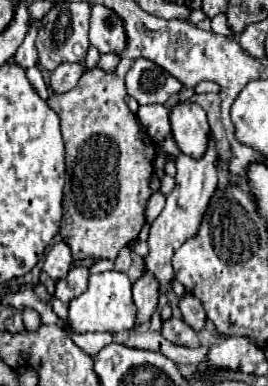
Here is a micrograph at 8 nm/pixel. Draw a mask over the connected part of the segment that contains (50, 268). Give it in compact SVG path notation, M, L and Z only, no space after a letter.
M64 241L52 245L52 249L48 251L46 259L44 259L44 271L54 279L62 279L66 277L66 273L70 271L70 263L72 263L72 255L70 249L66 247Z

